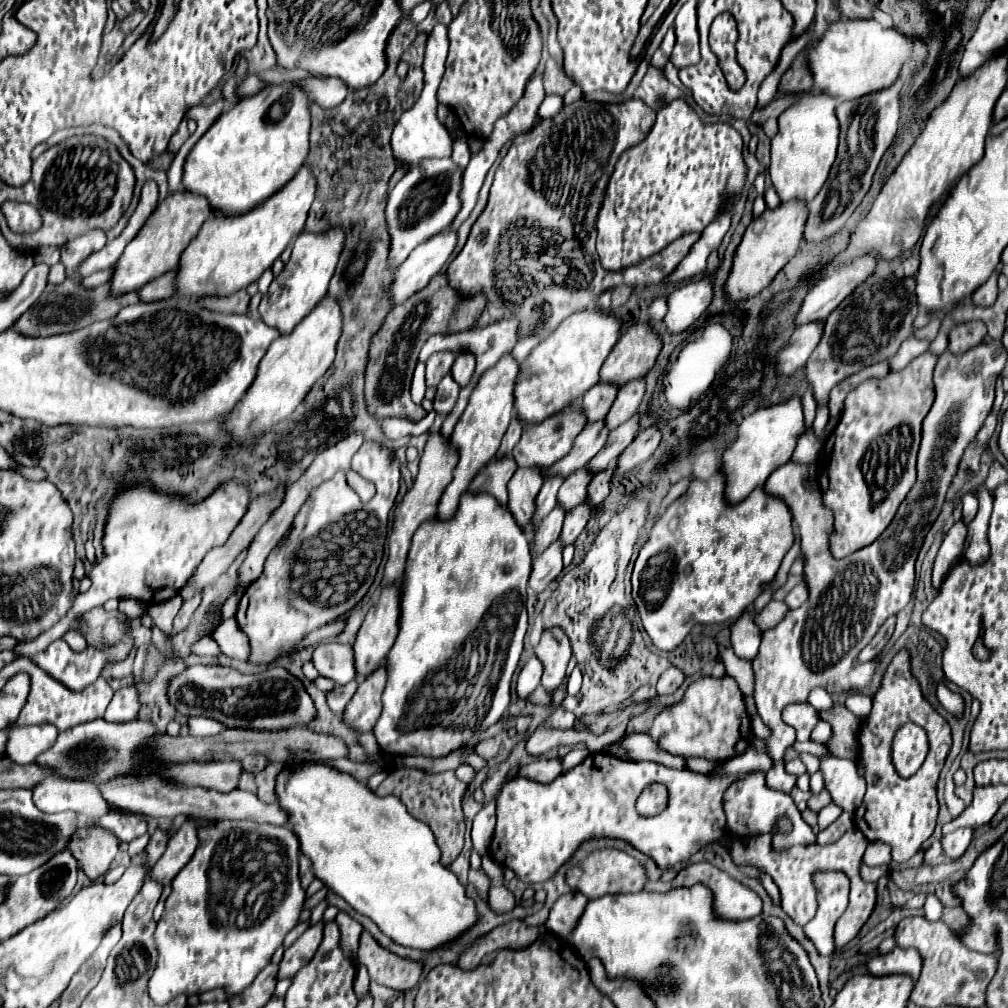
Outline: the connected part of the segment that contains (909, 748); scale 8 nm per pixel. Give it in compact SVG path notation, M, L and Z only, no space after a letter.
M908 722L896 730L892 740L892 764L902 778L910 778L922 766L928 754L928 738L926 732Z

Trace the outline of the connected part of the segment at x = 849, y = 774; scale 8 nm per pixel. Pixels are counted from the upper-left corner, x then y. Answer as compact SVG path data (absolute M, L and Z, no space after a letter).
M828 756L822 760L822 772L826 776L826 790L832 794L832 802L852 814L862 804L866 792L866 780L858 774L856 764Z

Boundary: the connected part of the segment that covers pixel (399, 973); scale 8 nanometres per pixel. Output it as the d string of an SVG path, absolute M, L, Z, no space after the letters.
M366 930L360 936L358 964L364 964L368 968L372 980L400 992L412 990L422 974L422 964L390 954L388 950L378 946L378 942Z

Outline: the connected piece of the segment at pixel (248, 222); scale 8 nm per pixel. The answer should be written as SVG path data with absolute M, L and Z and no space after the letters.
M304 164L284 188L280 188L266 202L258 204L254 210L240 216L224 216L216 212L204 222L198 236L188 244L180 258L176 276L178 292L192 300L200 296L228 296L256 282L262 272L268 270L286 250L290 240L304 230L316 186L312 168Z

